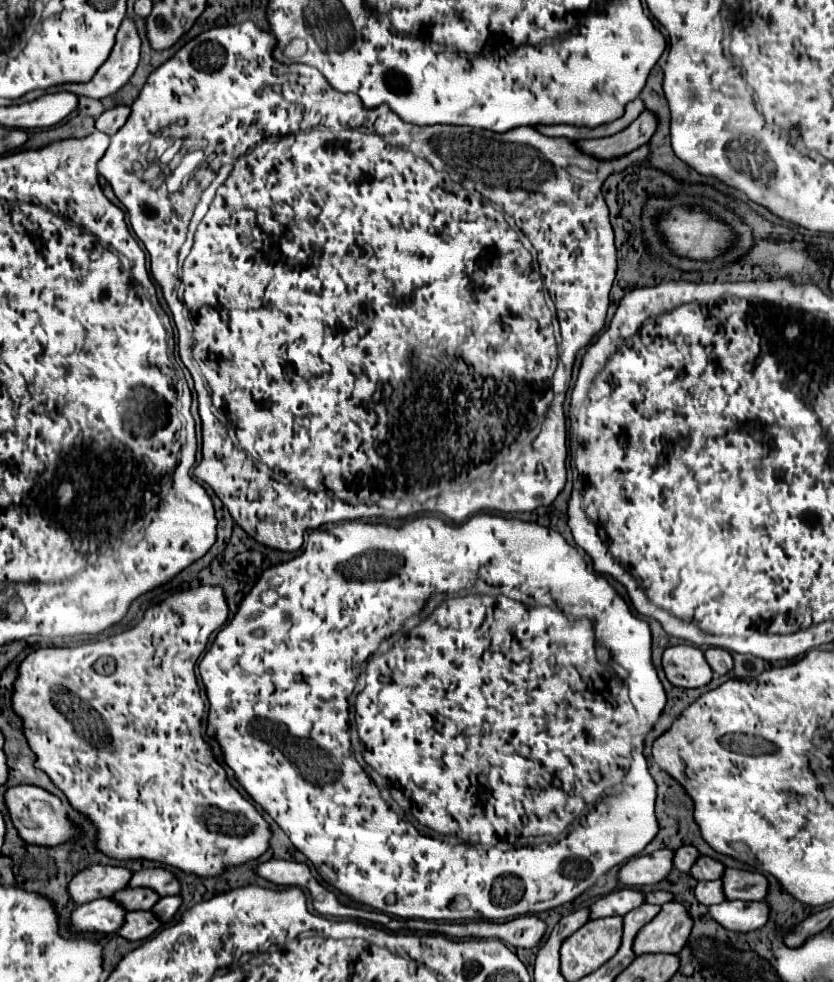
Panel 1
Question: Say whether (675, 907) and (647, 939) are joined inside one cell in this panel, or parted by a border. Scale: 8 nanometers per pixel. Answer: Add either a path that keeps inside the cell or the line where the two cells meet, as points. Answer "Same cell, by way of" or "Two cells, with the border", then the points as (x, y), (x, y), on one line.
Same cell, by way of (661, 925)

